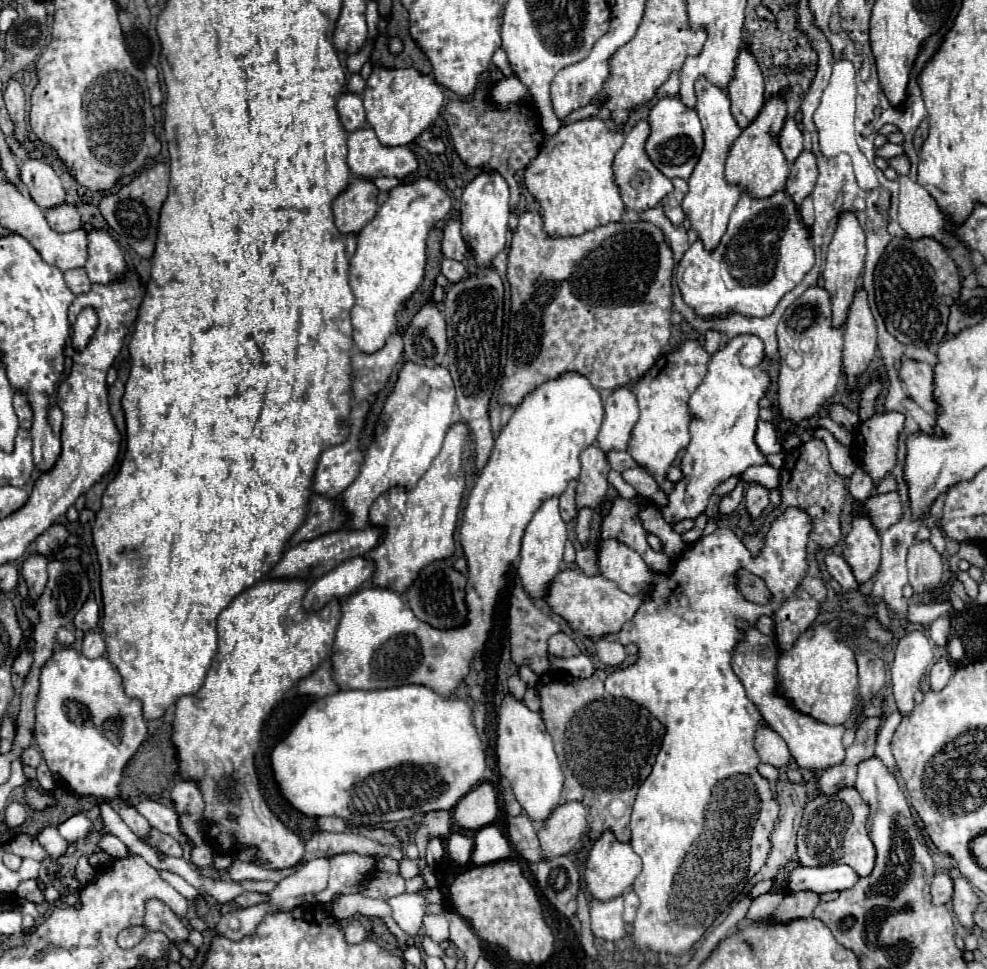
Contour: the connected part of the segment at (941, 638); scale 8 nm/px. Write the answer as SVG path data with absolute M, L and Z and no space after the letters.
M938 617L932 625L930 625L930 637L932 641L936 641L938 645L946 643L946 619L948 617Z

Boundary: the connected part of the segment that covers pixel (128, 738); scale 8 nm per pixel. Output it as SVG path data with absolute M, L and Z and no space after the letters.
M54 651L40 673L34 739L46 765L76 793L118 797L124 765L148 733L142 703L124 693L122 677L106 659L88 659L80 651Z

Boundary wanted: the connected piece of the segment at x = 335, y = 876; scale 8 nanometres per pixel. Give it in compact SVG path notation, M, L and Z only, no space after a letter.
M346 853L334 855L330 861L330 879L328 887L316 895L318 901L330 903L334 893L356 893L364 877L376 869L376 861L368 855Z

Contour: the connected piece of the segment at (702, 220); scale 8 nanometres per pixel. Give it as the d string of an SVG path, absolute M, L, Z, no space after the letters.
M700 77L696 81L696 97L698 97L696 111L698 111L698 117L700 117L700 123L704 129L704 151L688 179L688 193L682 201L682 209L688 217L690 229L694 229L698 233L698 239L704 243L706 251L712 251L718 247L718 243L726 231L730 213L740 199L740 189L728 185L724 179L724 163L726 163L726 157L728 157L734 141L740 137L742 131L738 129L738 125L730 113L730 99L724 89L718 89L718 87L710 85L704 77Z

